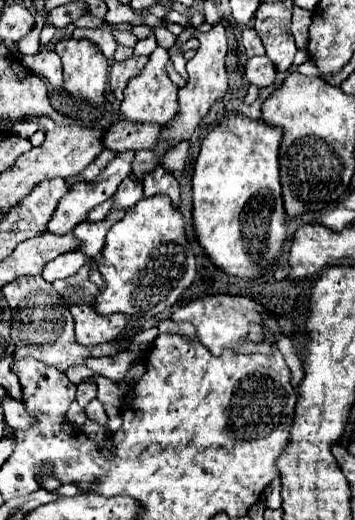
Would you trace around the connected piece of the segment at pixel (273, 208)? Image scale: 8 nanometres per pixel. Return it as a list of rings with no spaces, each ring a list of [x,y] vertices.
[[[232,113],[224,117],[222,123],[204,137],[194,165],[192,213],[194,213],[194,227],[198,241],[216,267],[240,279],[260,277],[262,269],[266,269],[282,253],[282,243],[286,239],[286,221],[284,221],[282,185],[280,185],[280,151],[278,151],[282,137],[284,137],[282,127],[270,125],[262,119],[248,119],[244,115]]]

